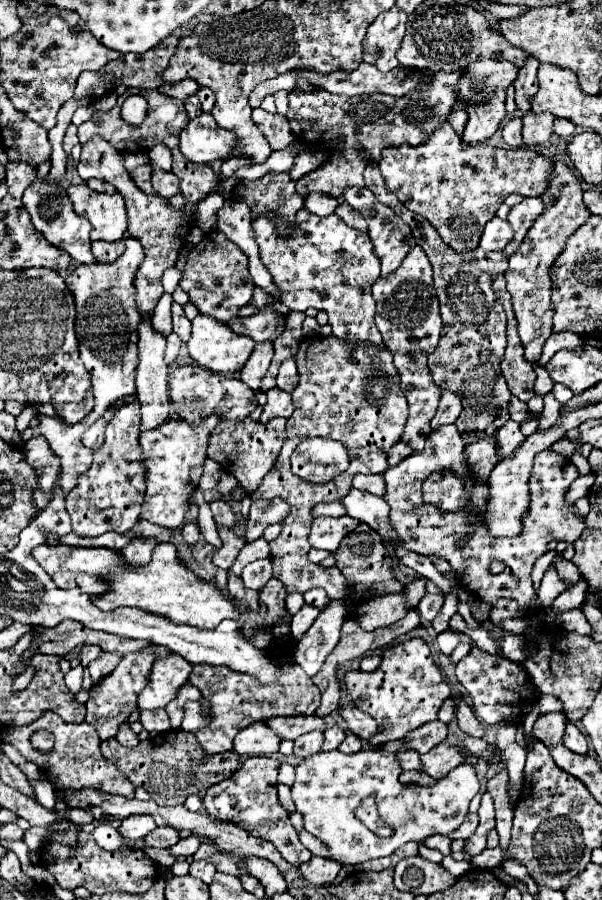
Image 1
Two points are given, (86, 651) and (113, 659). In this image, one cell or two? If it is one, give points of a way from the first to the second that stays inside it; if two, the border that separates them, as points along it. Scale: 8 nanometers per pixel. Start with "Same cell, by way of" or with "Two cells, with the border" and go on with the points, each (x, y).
Two cells, with the border (86, 667), (89, 666), (89, 664), (93, 660), (99, 658), (101, 654), (104, 654), (104, 652)

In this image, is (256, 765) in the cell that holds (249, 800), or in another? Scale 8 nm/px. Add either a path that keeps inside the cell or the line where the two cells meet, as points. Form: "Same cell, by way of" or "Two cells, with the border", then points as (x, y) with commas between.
Same cell, by way of (254, 784)

